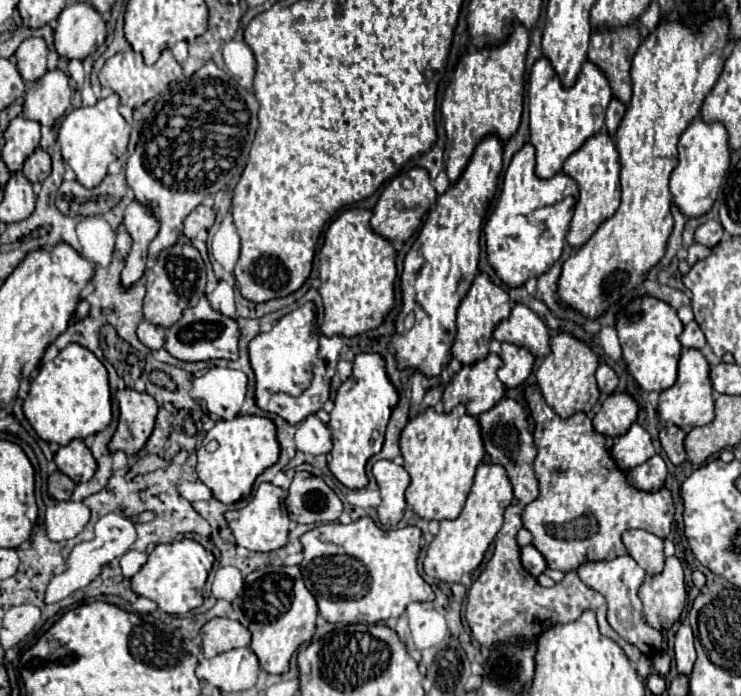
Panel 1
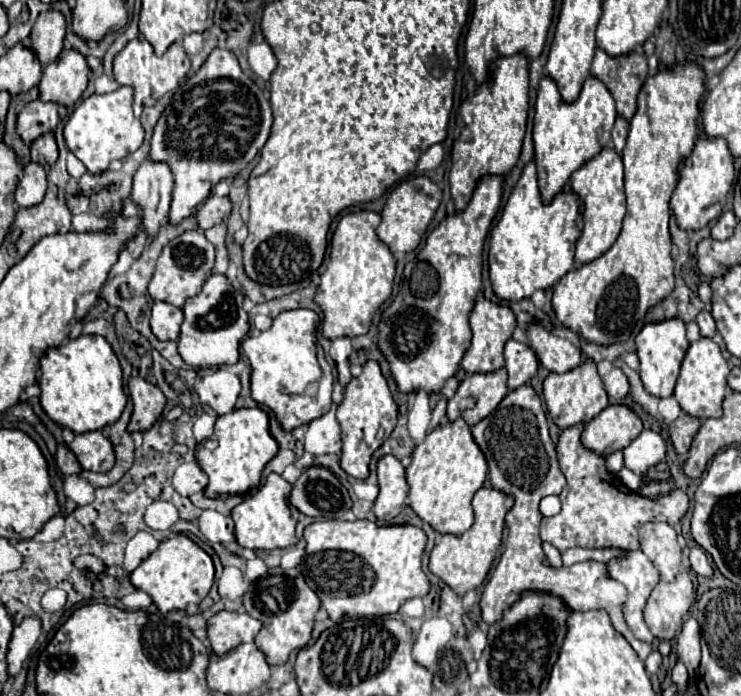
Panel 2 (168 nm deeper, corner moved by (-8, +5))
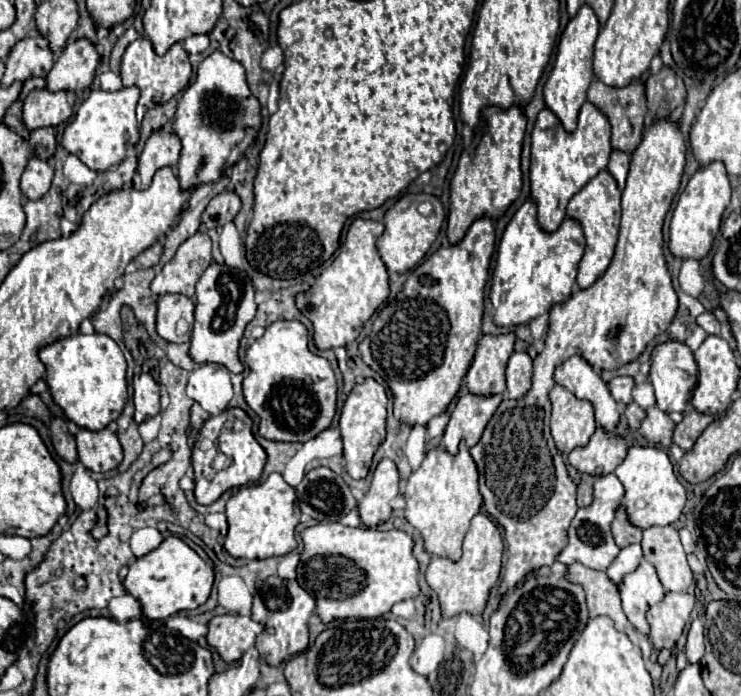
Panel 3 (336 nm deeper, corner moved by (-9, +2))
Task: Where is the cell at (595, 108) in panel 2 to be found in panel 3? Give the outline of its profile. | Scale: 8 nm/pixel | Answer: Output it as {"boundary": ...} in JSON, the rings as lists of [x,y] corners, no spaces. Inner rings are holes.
{"boundary":[[[589,102],[579,112],[579,124],[573,134],[565,132],[555,114],[543,108],[537,116],[531,134],[531,198],[537,204],[537,220],[541,230],[555,232],[565,220],[565,208],[569,200],[601,170],[607,168],[611,156],[611,128],[609,120]]]}

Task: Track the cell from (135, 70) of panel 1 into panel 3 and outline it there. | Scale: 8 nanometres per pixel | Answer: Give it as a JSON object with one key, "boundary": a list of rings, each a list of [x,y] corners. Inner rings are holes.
{"boundary":[[[143,36],[143,38],[137,38],[135,42],[131,42],[123,54],[123,62],[121,62],[123,86],[137,86],[141,90],[139,104],[143,104],[147,108],[169,102],[175,94],[179,94],[183,88],[187,87],[191,76],[191,62],[181,44],[173,44],[165,56],[157,56],[151,42]]]}

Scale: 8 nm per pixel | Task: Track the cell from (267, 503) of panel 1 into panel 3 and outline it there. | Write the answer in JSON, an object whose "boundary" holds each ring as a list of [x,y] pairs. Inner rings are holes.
{"boundary":[[[273,472],[265,482],[241,486],[225,506],[229,532],[225,536],[225,550],[231,558],[263,560],[283,556],[297,548],[295,526],[299,524],[301,510],[297,508],[295,488],[289,486],[281,474]]]}

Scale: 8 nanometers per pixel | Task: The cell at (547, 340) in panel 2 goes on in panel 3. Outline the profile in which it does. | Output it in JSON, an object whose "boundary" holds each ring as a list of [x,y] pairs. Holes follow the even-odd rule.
{"boundary":[[[573,356],[555,370],[555,382],[573,392],[579,400],[591,402],[597,426],[615,432],[621,416],[619,404],[613,400],[607,384],[593,366],[589,366],[581,356]]]}

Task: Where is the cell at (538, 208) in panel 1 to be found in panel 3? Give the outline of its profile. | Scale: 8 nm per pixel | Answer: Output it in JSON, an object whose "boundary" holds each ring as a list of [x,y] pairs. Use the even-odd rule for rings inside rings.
{"boundary":[[[527,200],[507,224],[497,248],[497,262],[493,270],[493,284],[489,290],[495,308],[493,322],[497,326],[523,326],[547,314],[553,304],[565,302],[575,284],[577,264],[585,250],[585,236],[579,224],[565,218],[557,232],[547,234],[537,224],[537,208]]]}

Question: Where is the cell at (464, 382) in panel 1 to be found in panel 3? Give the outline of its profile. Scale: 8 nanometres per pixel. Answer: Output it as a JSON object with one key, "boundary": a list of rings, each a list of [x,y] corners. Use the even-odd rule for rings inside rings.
{"boundary":[[[461,396],[451,412],[441,446],[445,446],[451,456],[457,454],[457,446],[461,440],[465,440],[469,448],[473,448],[499,404],[501,396]]]}

